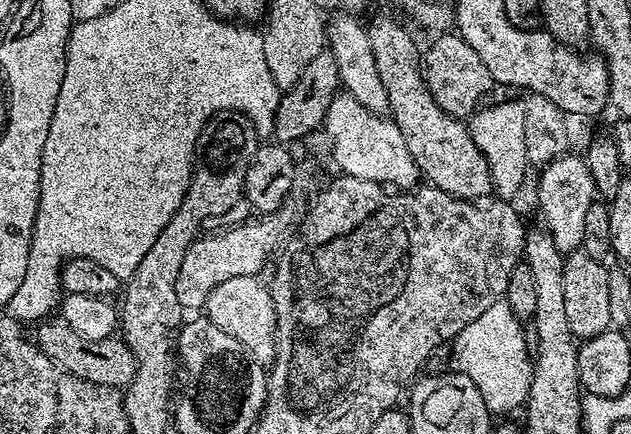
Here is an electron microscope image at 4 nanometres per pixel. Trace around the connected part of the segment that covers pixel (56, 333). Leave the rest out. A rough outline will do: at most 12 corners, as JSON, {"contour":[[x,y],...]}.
{"contour":[[38,325],[40,350],[63,371],[120,390],[135,378],[122,339]]}

